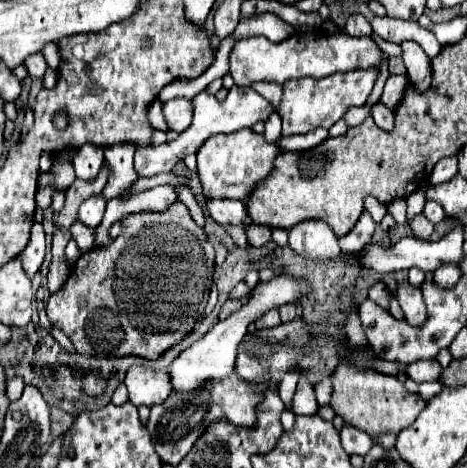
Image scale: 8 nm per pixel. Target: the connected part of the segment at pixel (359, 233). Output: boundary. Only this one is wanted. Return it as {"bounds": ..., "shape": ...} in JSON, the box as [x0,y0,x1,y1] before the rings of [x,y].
{"bounds":[340,212,374,254],"shape":[[[364,212],[358,220],[358,224],[350,230],[350,234],[346,234],[344,238],[340,238],[340,248],[344,254],[360,254],[372,238],[374,232],[374,222],[368,216],[368,212]]]}

